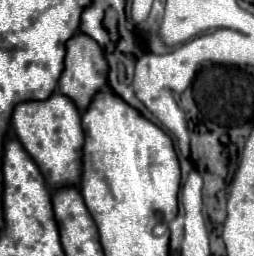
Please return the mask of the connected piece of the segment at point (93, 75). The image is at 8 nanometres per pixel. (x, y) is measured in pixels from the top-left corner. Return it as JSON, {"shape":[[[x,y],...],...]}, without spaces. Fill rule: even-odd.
{"shape":[[[82,33],[68,41],[66,69],[58,81],[58,91],[74,101],[78,111],[86,111],[94,95],[106,87],[108,63],[98,43]]]}

